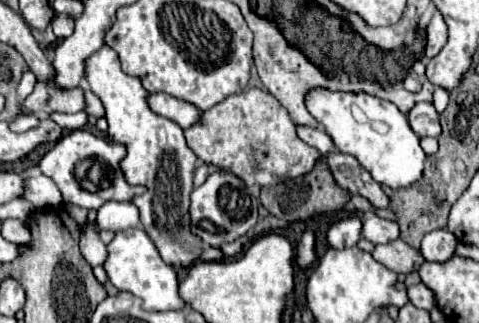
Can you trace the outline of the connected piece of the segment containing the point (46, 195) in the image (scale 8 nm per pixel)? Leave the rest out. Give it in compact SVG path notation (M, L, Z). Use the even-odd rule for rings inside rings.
M29 174L25 180L23 198L27 198L35 208L59 208L63 204L59 188L51 178L43 174Z

